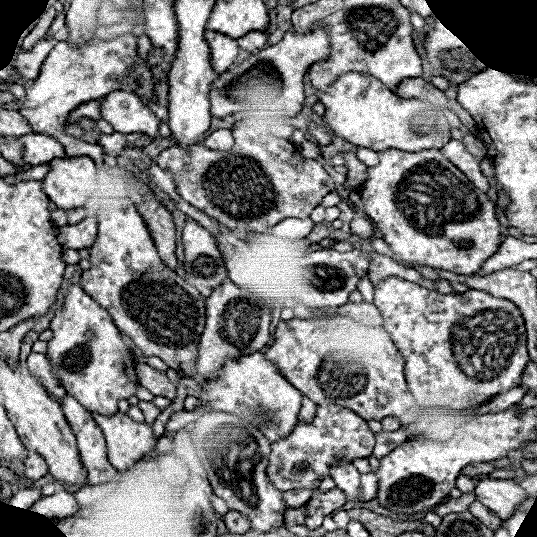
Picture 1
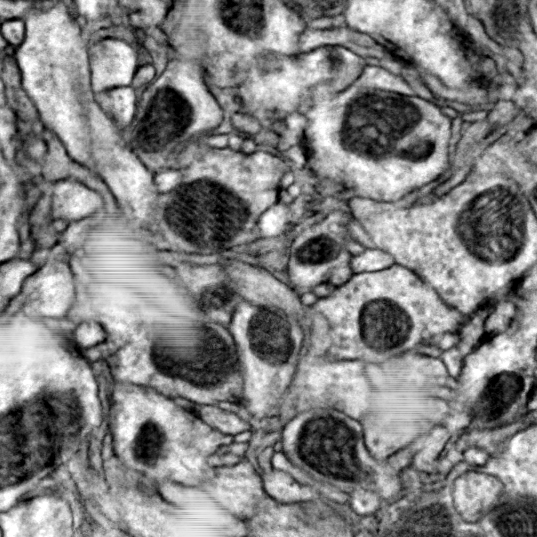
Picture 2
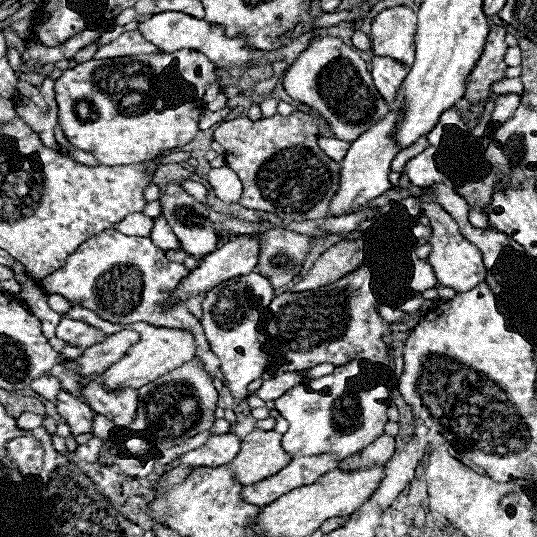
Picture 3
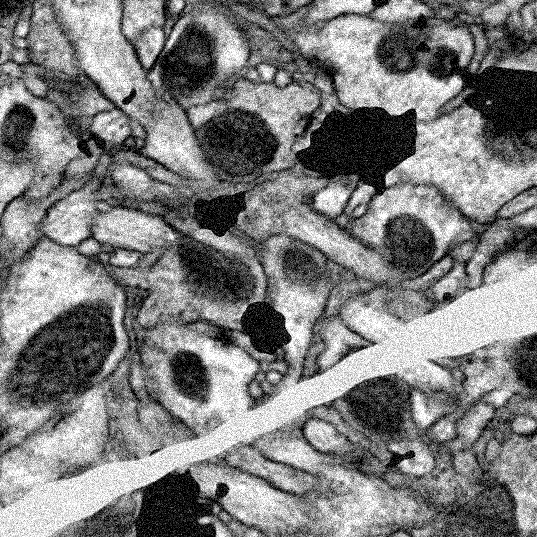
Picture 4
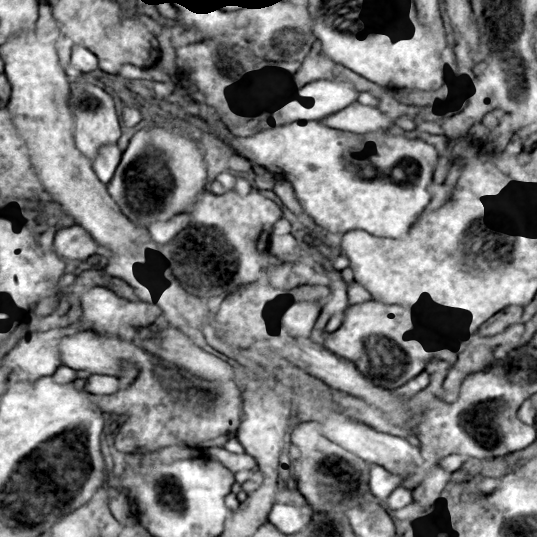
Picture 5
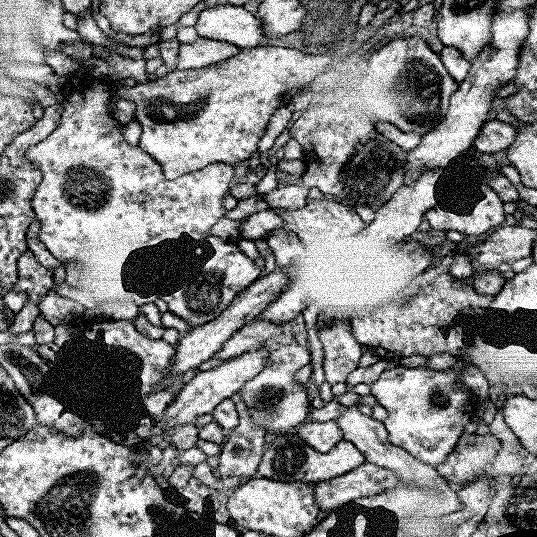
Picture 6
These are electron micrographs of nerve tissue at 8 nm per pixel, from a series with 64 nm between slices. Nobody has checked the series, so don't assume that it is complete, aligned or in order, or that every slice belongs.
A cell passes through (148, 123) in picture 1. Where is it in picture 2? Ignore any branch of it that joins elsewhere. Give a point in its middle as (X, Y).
(71, 201)

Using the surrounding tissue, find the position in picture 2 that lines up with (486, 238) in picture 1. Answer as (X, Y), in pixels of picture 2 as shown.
(443, 135)

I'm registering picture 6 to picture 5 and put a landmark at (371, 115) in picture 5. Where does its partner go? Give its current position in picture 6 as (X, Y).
(187, 50)

